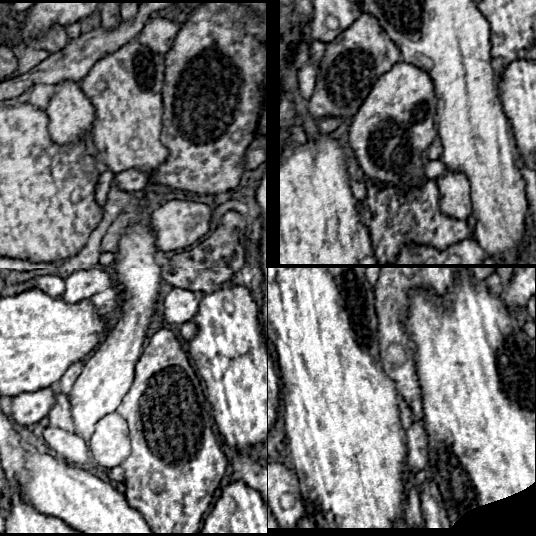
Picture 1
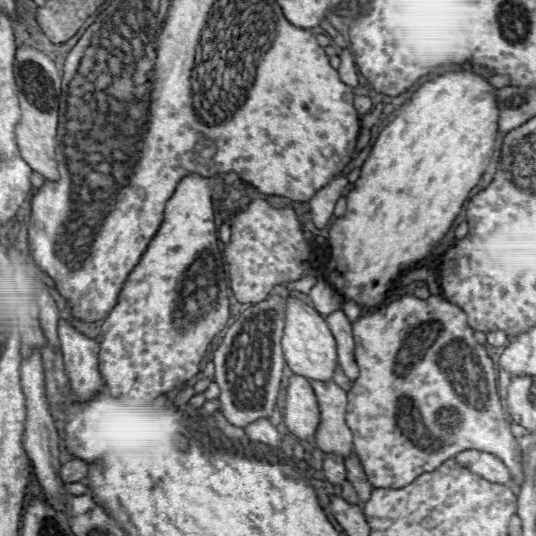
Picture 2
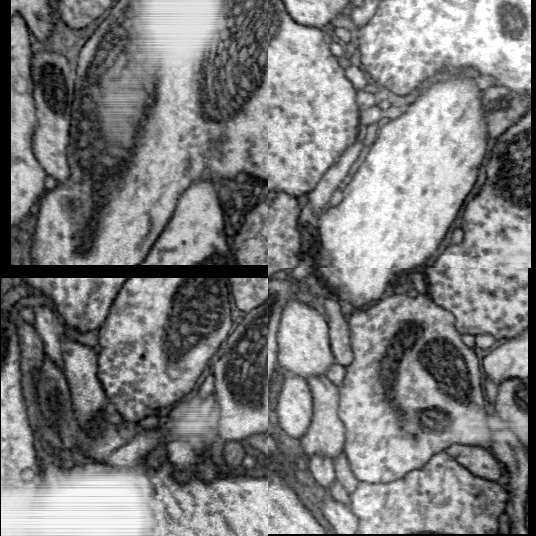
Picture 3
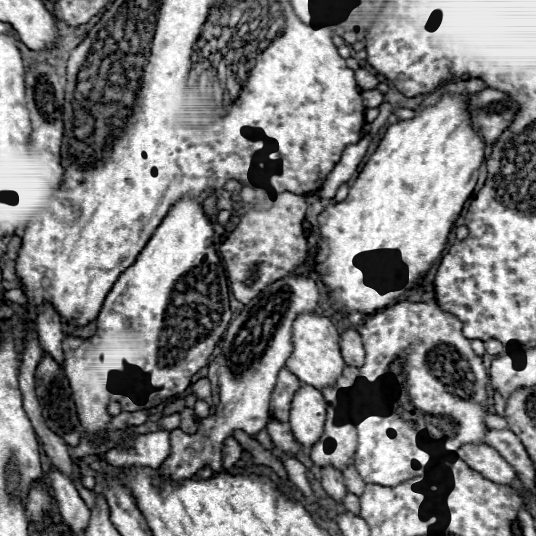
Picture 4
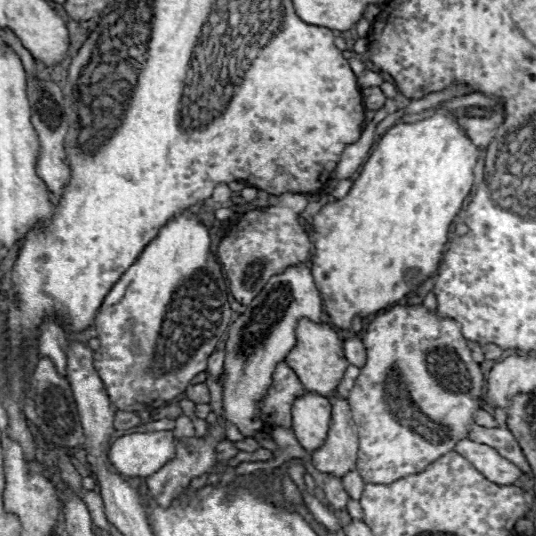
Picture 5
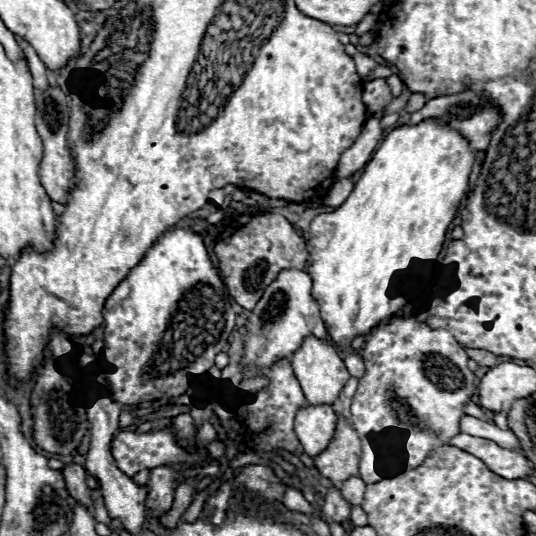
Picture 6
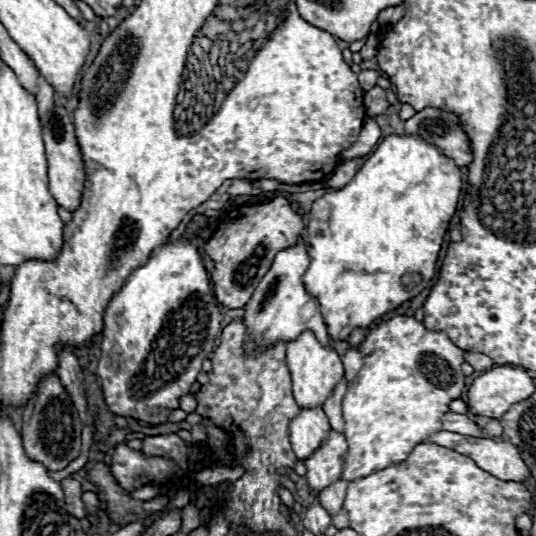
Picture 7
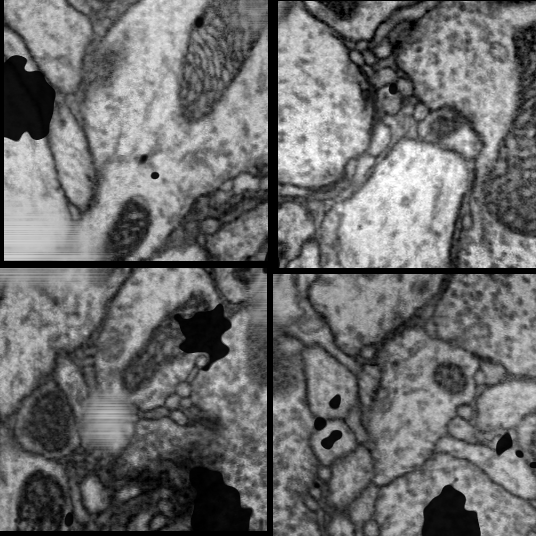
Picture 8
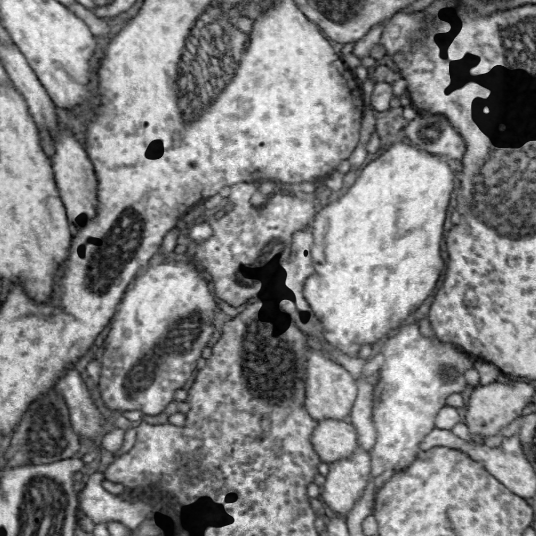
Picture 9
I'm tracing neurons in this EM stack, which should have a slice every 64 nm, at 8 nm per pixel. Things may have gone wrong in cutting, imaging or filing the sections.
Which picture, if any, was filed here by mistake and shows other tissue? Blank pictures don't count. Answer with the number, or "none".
1

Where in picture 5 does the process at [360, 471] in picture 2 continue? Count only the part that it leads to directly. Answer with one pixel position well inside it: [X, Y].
[353, 482]

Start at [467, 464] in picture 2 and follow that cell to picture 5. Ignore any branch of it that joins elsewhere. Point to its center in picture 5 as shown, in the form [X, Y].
[484, 458]

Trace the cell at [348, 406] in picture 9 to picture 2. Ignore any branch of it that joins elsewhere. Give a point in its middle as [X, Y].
[309, 348]

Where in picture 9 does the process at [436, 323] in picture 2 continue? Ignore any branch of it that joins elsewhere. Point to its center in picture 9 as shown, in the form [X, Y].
[419, 375]

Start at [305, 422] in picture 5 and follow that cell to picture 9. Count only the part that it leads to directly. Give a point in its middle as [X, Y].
[333, 440]

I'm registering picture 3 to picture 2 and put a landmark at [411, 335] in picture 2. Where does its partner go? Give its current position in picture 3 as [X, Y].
[401, 328]

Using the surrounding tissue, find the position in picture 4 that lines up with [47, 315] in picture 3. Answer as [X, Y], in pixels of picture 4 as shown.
[46, 306]

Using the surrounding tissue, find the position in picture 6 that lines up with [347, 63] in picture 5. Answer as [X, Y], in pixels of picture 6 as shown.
[348, 56]

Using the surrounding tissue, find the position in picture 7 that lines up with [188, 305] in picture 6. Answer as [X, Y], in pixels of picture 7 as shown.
[176, 310]

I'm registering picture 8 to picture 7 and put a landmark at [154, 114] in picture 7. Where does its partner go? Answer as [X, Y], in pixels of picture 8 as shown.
[159, 100]

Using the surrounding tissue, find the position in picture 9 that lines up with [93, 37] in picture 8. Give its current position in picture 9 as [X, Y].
[89, 45]

